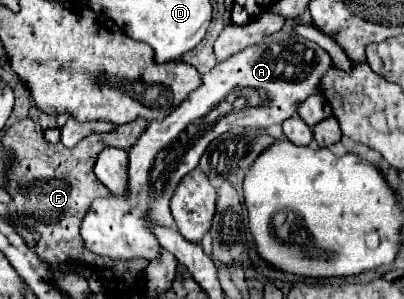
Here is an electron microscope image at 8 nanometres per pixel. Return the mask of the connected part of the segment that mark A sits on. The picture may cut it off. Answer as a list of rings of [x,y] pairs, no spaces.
[[[280,30],[264,42],[234,54],[226,62],[216,64],[210,72],[202,76],[202,86],[194,90],[172,114],[168,114],[162,122],[152,120],[148,122],[146,132],[138,138],[138,142],[128,150],[128,170],[126,170],[126,194],[116,196],[110,194],[106,198],[96,198],[86,212],[80,224],[80,236],[84,248],[98,254],[108,256],[112,260],[156,260],[160,256],[160,244],[152,232],[152,226],[174,226],[170,214],[170,198],[178,186],[178,182],[198,166],[200,156],[204,154],[206,146],[218,138],[220,134],[228,132],[232,126],[272,126],[282,124],[284,120],[292,118],[298,112],[298,106],[312,94],[318,94],[322,76],[332,68],[332,58],[326,50],[322,50],[316,42],[302,38],[292,30]]]

